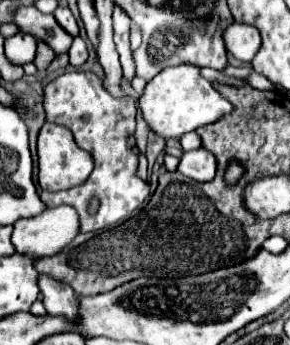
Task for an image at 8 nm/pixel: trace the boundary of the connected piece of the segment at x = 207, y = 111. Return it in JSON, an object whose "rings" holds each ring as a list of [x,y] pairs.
{"rings":[[[177,65],[163,69],[145,85],[143,95],[139,97],[139,107],[149,129],[163,139],[179,139],[181,135],[195,131],[201,125],[219,121],[223,115],[229,115],[235,109],[211,87],[207,79],[199,75],[199,67],[195,65]]]}

